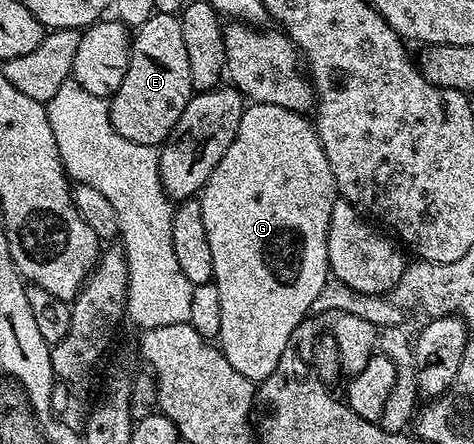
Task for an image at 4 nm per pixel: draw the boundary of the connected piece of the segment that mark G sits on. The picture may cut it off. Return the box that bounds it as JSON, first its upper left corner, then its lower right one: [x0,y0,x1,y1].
[200,103,336,382]

